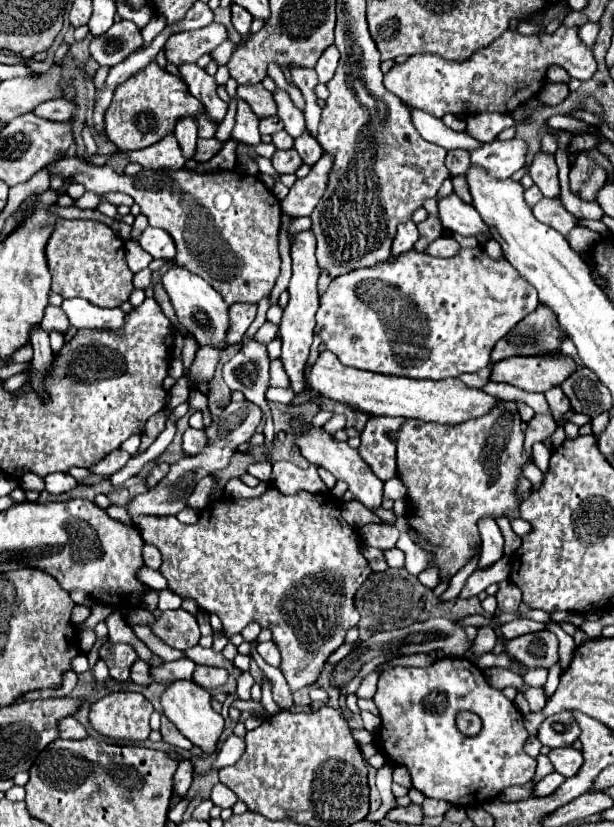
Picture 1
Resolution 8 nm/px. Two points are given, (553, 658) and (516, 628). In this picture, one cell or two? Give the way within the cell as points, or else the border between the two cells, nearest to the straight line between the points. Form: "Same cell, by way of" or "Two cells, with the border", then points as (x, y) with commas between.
Two cells, with the border (507, 640), (512, 640), (513, 638), (518, 638), (519, 636), (524, 636), (525, 634), (530, 634), (533, 632), (542, 632), (546, 629)

